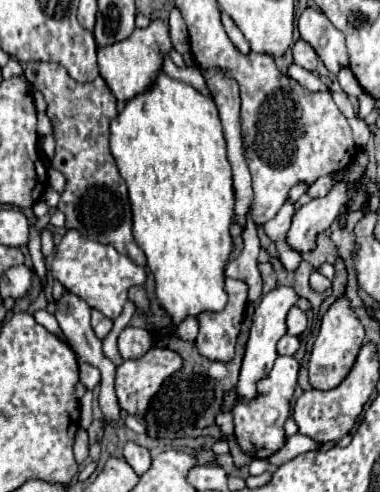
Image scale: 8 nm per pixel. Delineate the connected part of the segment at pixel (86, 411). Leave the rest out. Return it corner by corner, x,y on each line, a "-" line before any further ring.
86,390
83,398
81,398
80,400
81,416
79,425
84,430
87,430
87,428
89,428
89,424
91,424
91,422
93,421
92,403
93,403
92,391

